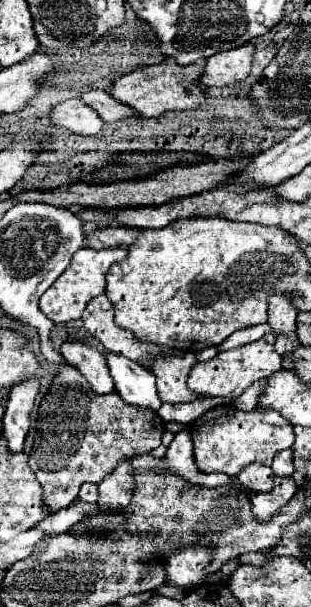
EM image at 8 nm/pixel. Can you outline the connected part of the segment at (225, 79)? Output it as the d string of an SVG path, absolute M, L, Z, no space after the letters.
M244 44L242 48L210 56L204 64L204 74L198 82L204 86L230 86L234 82L240 82L250 74L252 56L254 44Z

